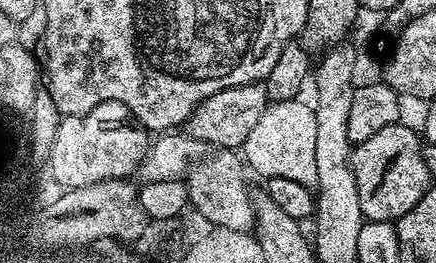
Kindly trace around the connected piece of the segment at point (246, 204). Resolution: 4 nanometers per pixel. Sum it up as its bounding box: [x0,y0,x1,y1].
[186,151,256,233]

